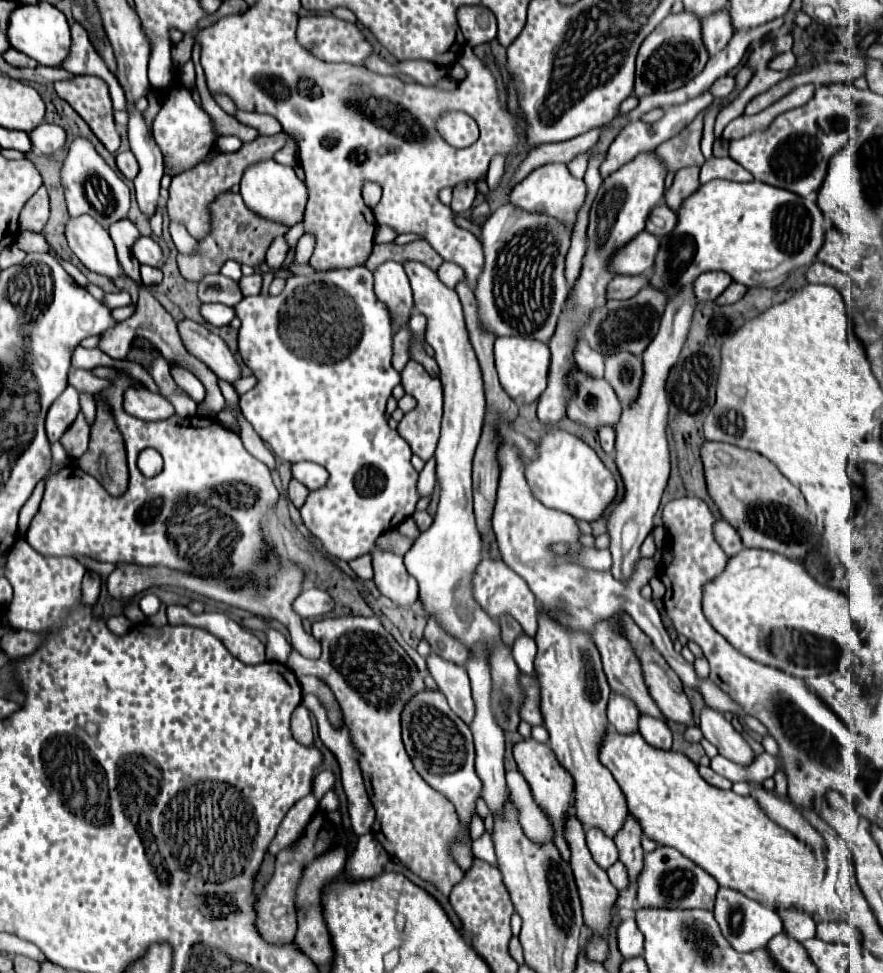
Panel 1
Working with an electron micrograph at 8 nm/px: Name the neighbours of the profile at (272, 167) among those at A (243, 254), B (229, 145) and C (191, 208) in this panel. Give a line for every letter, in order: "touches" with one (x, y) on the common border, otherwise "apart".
A: touches (261, 214)
B: apart
C: touches (251, 164)

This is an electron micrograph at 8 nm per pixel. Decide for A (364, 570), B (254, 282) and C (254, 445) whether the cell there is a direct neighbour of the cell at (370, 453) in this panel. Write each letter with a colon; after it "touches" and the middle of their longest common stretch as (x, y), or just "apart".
A: touches (358, 556)
B: touches (252, 295)
C: touches (257, 434)

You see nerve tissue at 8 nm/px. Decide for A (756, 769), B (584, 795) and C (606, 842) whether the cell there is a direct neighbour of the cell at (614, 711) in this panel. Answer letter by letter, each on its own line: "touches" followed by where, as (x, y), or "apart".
A: apart
B: touches (606, 710)
C: apart

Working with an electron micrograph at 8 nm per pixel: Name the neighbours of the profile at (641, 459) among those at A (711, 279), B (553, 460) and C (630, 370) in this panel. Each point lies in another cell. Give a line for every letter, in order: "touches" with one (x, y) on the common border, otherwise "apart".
A: touches (694, 292)
B: touches (610, 508)
C: touches (641, 384)

